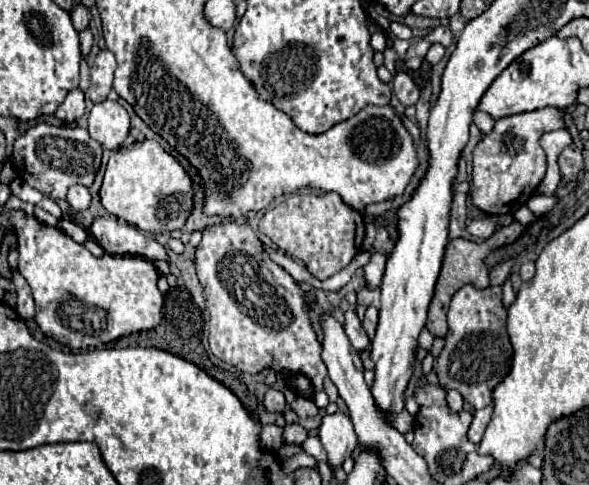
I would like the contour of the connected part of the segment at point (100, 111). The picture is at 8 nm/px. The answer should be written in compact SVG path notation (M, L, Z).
M119 101L95 103L89 113L89 135L105 149L117 149L129 133L129 113Z

